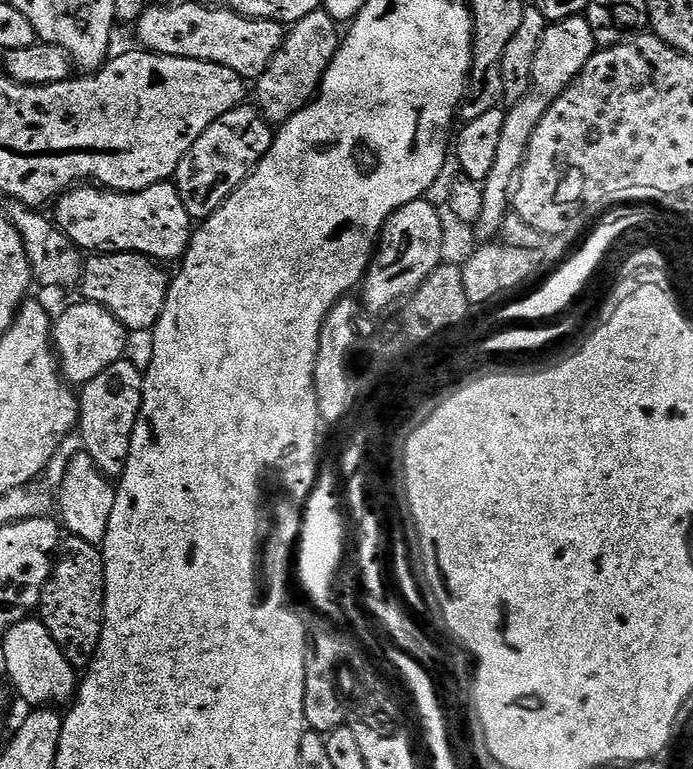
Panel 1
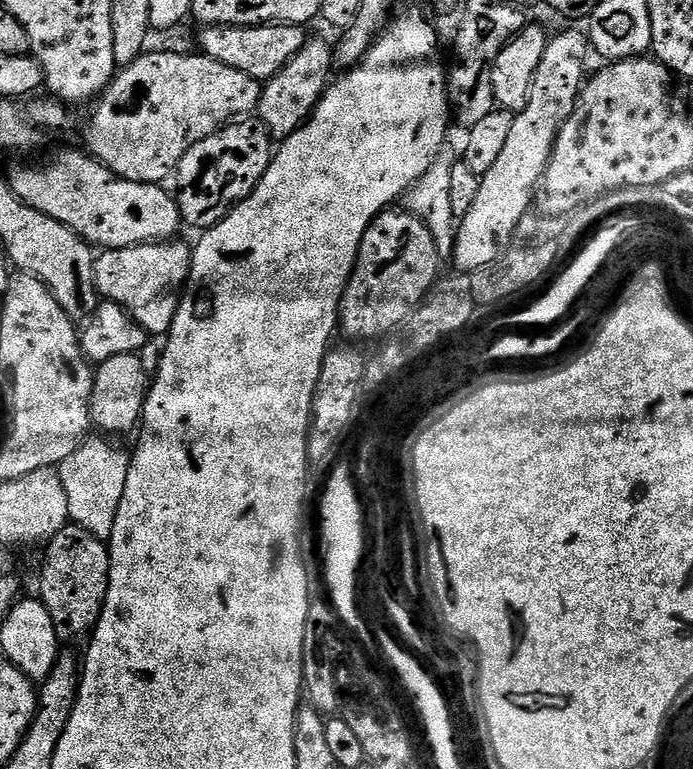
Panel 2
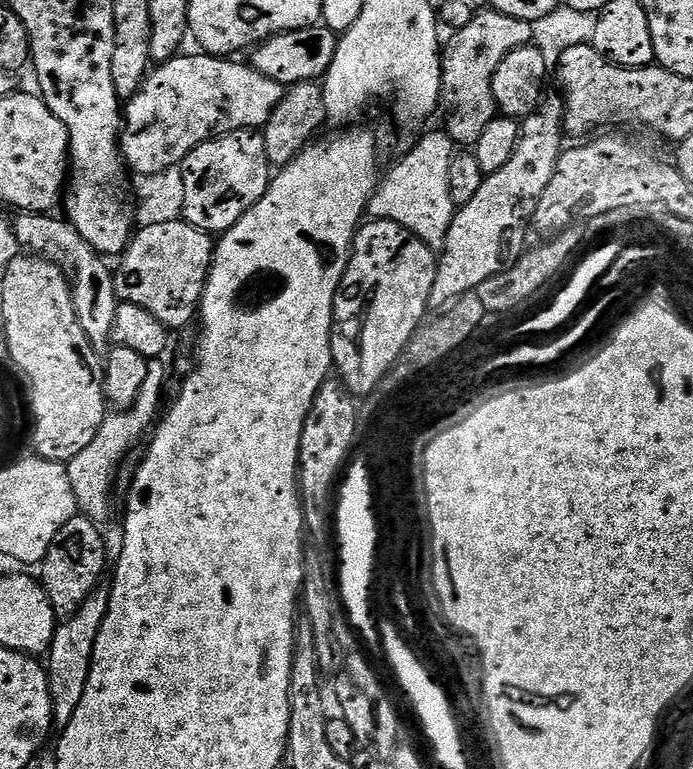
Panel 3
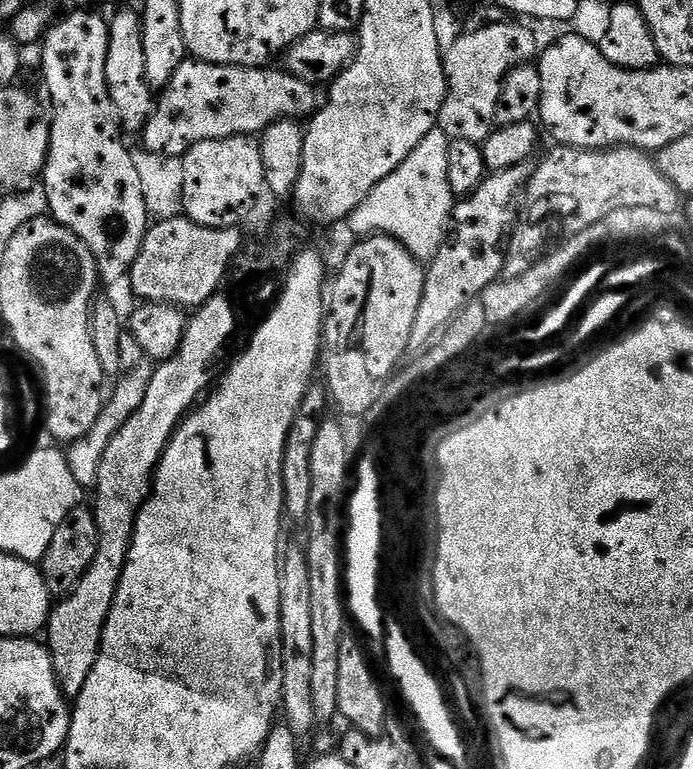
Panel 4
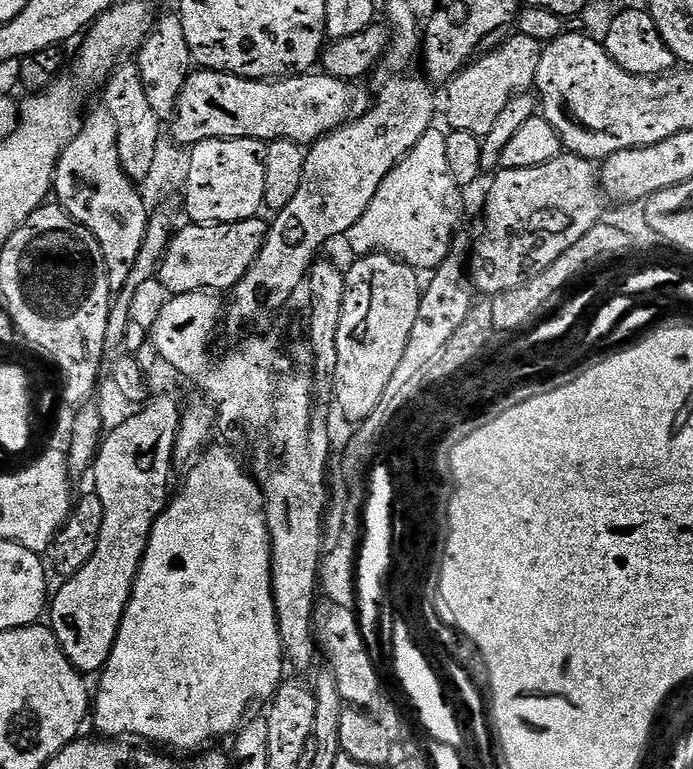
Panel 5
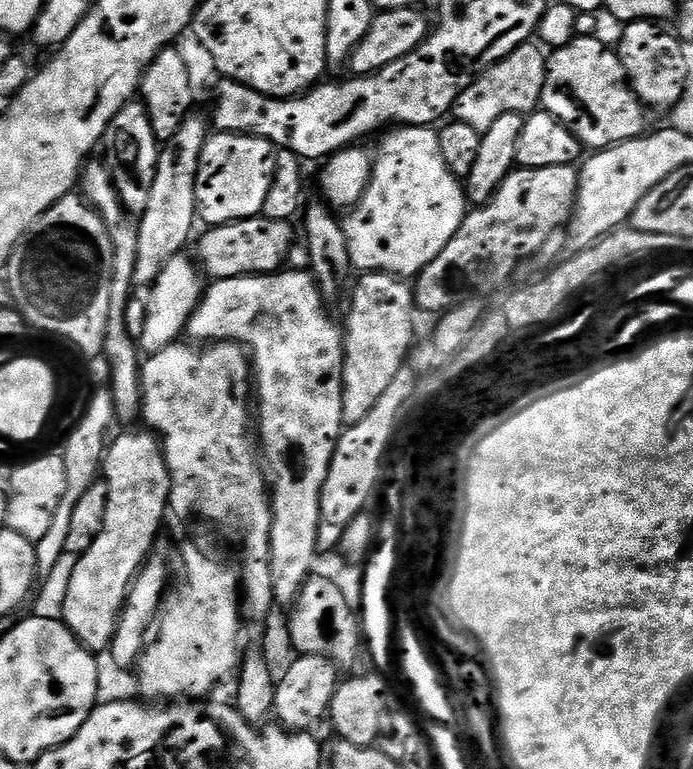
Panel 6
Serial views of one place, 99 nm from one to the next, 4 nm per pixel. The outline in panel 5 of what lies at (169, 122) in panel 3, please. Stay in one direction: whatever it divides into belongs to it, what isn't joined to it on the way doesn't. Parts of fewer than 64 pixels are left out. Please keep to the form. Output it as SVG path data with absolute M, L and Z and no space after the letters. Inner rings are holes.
M196 70L188 77L186 86L182 86L176 114L170 121L170 133L180 146L238 138L289 140L311 146L353 119L357 111L356 88L355 83L323 74L247 80L229 72Z

